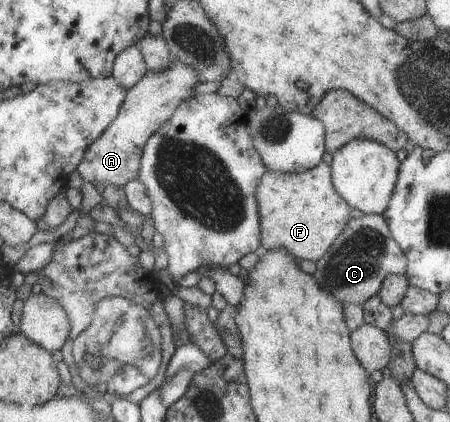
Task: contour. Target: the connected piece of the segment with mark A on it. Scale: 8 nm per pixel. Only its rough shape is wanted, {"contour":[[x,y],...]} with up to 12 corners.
{"contour":[[176,59],[126,92],[75,169],[94,186],[137,178],[146,140],[195,96]]}

